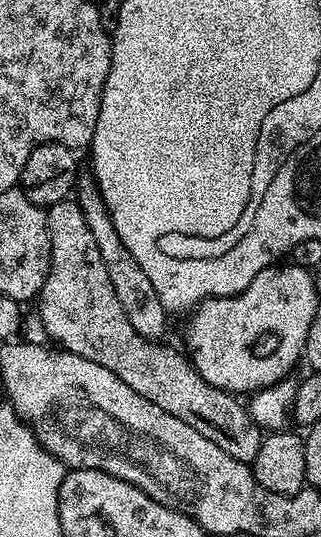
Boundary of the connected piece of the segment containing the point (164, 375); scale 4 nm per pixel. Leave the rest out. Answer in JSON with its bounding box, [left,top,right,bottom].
[37,197,264,464]

